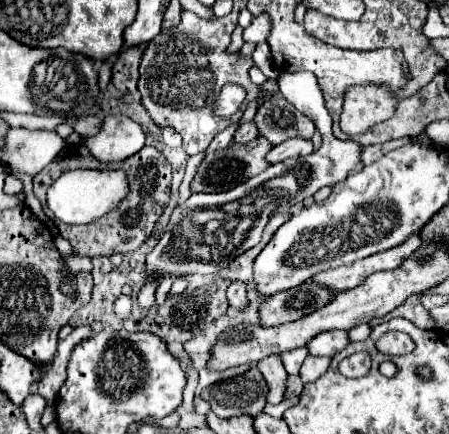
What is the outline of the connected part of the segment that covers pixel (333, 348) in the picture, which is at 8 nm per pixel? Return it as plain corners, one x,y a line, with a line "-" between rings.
324,331
322,335
316,335
314,339
310,339
306,349
308,349
308,355
314,355
314,357
334,357
346,345
348,345
346,331

